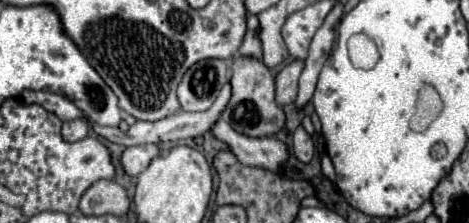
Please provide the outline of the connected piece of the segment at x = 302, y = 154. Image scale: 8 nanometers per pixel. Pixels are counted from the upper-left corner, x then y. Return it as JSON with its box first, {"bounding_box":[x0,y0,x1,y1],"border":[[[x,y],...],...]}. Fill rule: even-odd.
{"bounding_box":[293,126,315,162],"border":[[[299,126],[293,134],[293,152],[301,162],[309,162],[313,158],[315,146],[313,146],[311,136],[303,130],[303,126]]]}

